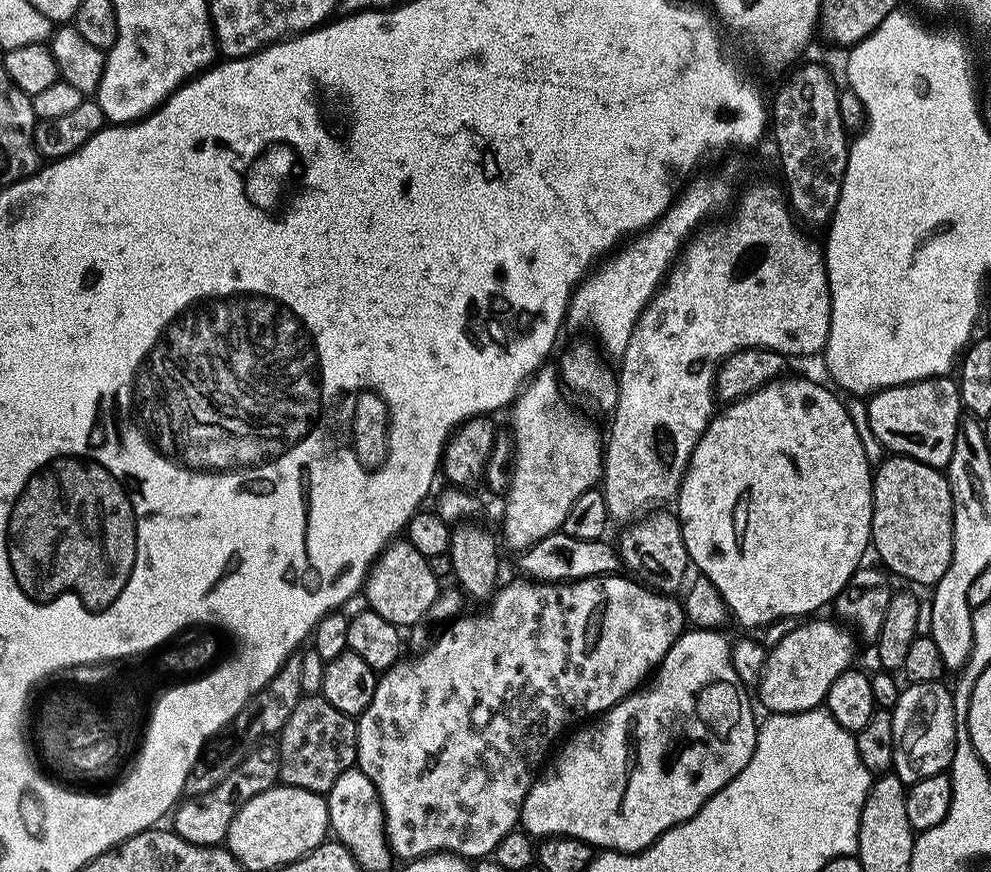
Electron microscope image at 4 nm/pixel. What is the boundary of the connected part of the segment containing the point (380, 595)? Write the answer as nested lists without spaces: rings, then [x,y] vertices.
[[[400,538],[392,543],[372,565],[366,585],[366,604],[371,611],[378,613],[386,622],[401,630],[411,630],[416,624],[427,621],[431,607],[438,602],[442,582],[434,576],[429,560],[407,539]]]

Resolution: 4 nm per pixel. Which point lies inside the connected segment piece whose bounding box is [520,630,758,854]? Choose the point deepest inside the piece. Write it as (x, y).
(658, 757)

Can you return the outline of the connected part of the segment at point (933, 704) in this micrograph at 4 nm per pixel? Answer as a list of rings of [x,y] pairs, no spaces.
[[[947,683],[912,684],[900,693],[900,701],[891,709],[894,718],[894,775],[906,785],[926,782],[926,778],[945,775],[954,762],[958,730],[955,698]]]

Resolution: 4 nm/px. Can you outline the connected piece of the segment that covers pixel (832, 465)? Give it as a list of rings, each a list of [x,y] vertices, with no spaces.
[[[781,378],[768,384],[762,390],[750,394],[737,404],[727,405],[713,419],[706,430],[702,442],[692,455],[688,472],[684,475],[684,485],[680,487],[678,519],[684,537],[689,561],[694,565],[701,577],[714,582],[714,586],[722,594],[724,604],[728,607],[731,619],[737,620],[744,628],[764,628],[767,624],[776,624],[779,620],[792,620],[795,616],[808,618],[819,608],[831,605],[842,594],[846,582],[865,563],[864,555],[870,552],[872,544],[872,481],[874,466],[867,460],[866,449],[858,436],[857,427],[848,413],[848,404],[837,395],[831,387],[823,388],[812,380],[788,380]]]

